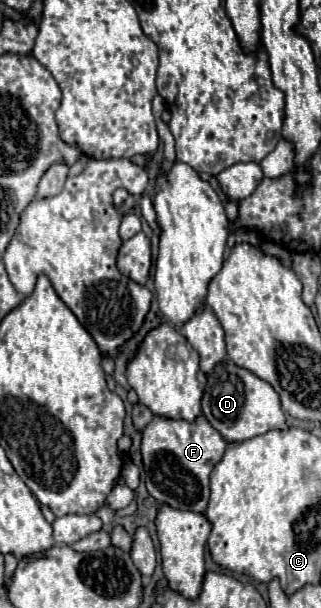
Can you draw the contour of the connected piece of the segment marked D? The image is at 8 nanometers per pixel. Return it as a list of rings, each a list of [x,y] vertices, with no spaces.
[[[225,358],[219,362],[209,374],[207,384],[201,398],[201,410],[211,422],[211,426],[227,440],[227,442],[243,442],[257,434],[265,434],[269,430],[285,428],[285,412],[279,402],[279,394],[255,376],[253,372],[239,368],[233,360]]]

